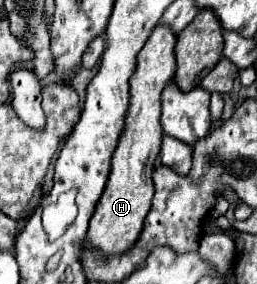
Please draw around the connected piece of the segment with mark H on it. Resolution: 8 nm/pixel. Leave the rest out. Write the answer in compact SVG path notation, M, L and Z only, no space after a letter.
M157 25L147 39L145 47L137 55L137 69L131 75L129 81L129 109L125 117L125 127L119 139L119 145L113 153L113 163L111 163L111 175L107 181L107 187L95 207L95 213L89 223L87 239L91 245L95 245L103 253L111 255L121 255L129 251L141 229L143 221L149 213L151 199L153 199L153 165L159 155L159 145L163 139L161 131L161 91L169 83L169 79L175 73L175 35L167 25Z

